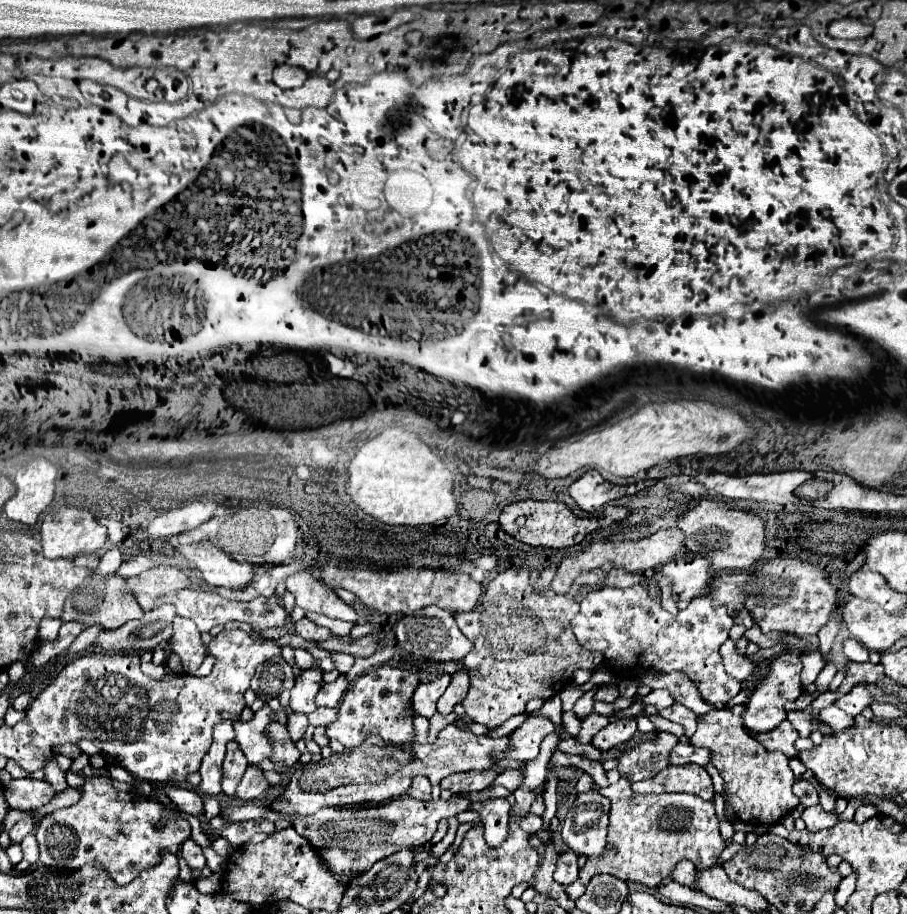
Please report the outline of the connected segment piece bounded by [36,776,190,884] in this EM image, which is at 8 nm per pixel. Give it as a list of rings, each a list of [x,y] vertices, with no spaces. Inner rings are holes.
[[[90,776],[84,782],[82,798],[78,804],[64,810],[54,810],[38,822],[36,840],[40,846],[40,864],[60,870],[76,870],[82,864],[90,862],[96,866],[104,866],[118,884],[128,884],[142,870],[158,864],[162,850],[178,854],[180,844],[190,836],[190,824],[186,820],[168,820],[162,828],[156,828],[160,820],[162,808],[154,800],[148,800],[144,794],[138,796],[136,792],[118,792],[112,784],[112,778],[108,776]]]

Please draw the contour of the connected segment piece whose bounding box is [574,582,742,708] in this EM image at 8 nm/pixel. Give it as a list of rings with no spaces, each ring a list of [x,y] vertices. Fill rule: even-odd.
[[[640,582],[630,588],[600,588],[590,592],[582,602],[580,602],[580,612],[574,618],[574,634],[582,648],[590,652],[600,652],[604,656],[604,662],[608,670],[618,678],[618,680],[638,680],[640,676],[646,674],[668,674],[668,672],[684,672],[696,688],[702,690],[702,698],[716,706],[724,708],[724,704],[734,698],[742,686],[740,680],[732,678],[726,674],[724,664],[720,660],[720,644],[728,640],[728,630],[734,626],[732,616],[728,616],[726,608],[716,608],[712,604],[710,596],[698,596],[696,600],[690,600],[688,608],[680,610],[676,616],[666,612],[660,604],[660,598],[650,596],[648,584]]]

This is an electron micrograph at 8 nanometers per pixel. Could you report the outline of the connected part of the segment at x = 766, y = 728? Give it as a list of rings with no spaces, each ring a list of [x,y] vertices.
[[[784,652],[778,658],[774,658],[768,666],[766,676],[760,680],[760,684],[754,688],[746,712],[744,712],[744,726],[754,732],[770,732],[774,730],[784,718],[786,718],[786,710],[784,710],[784,703],[786,701],[795,701],[800,696],[800,670],[802,670],[802,660],[798,652]]]

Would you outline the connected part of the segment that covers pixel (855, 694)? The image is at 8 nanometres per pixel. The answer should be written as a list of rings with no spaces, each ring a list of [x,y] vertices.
[[[857,684],[846,696],[842,696],[840,700],[836,700],[836,706],[838,706],[840,710],[844,710],[846,714],[856,716],[856,714],[860,714],[865,707],[876,702],[876,699],[870,694],[865,685]]]

